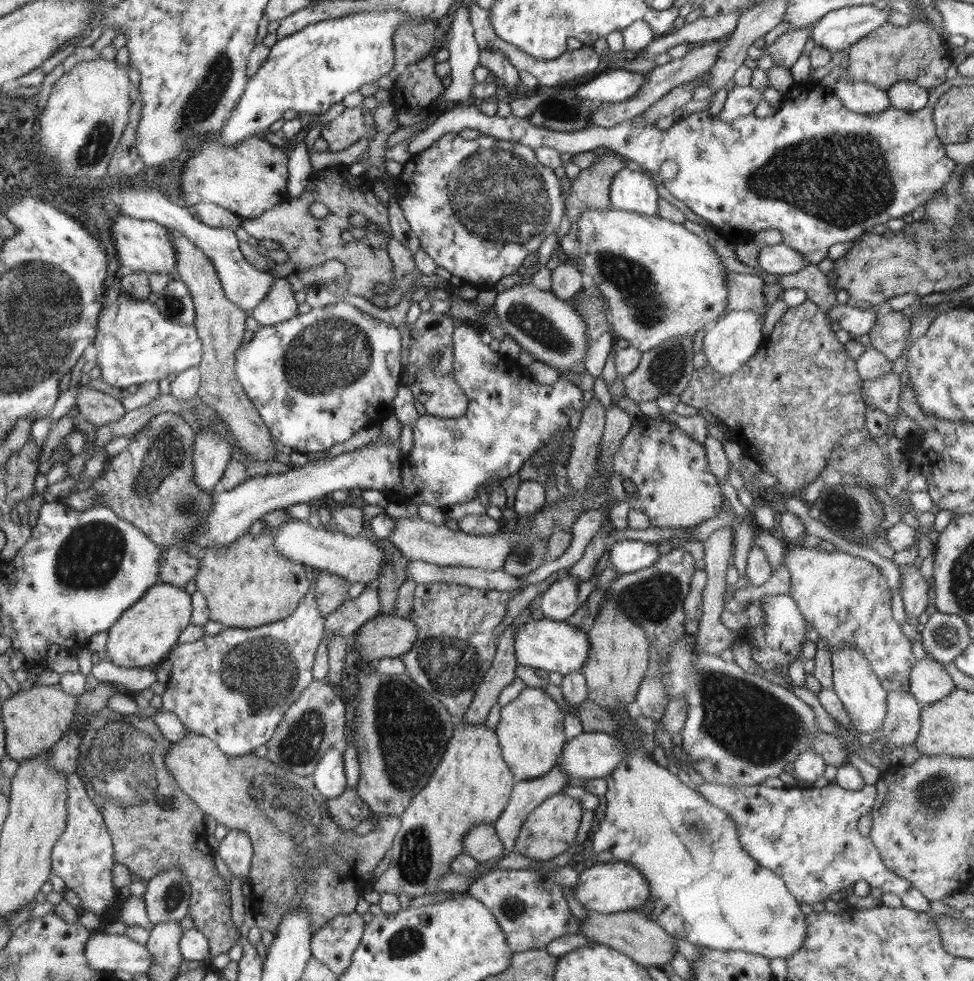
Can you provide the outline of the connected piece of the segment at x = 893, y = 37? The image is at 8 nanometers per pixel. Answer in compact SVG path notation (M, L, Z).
M912 3L917 14L908 22L907 26L895 26L892 23L884 24L869 32L854 42L848 49L848 66L845 74L850 80L868 82L888 90L896 82L914 82L927 91L940 86L946 78L946 70L951 65L951 46L938 33L938 29L928 19L922 8Z

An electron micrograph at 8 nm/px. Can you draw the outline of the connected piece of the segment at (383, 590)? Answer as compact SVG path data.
M370 507L364 508L367 514L367 534L368 539L378 543L380 548L384 549L387 560L382 564L380 574L378 576L377 592L380 601L381 611L385 615L396 615L396 600L400 586L406 581L406 565L408 559L404 558L399 549L391 544L389 540L380 540L372 536L369 530L369 520L384 513L383 509Z

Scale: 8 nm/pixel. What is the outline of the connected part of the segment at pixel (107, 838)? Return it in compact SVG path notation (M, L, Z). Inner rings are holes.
M75 772L68 773L66 780L68 782L66 828L54 844L51 853L52 873L66 883L66 888L72 890L82 901L81 906L84 910L96 913L102 922L117 921L115 910L124 900L119 899L112 883L115 861L111 836L106 829L102 813L92 799L88 798L80 776Z

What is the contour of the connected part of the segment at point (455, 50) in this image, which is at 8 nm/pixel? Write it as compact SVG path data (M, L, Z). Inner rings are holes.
M458 1L460 6L454 12L454 21L450 26L447 49L450 52L447 60L451 66L451 84L445 88L433 104L437 106L441 100L448 101L449 105L460 102L474 102L472 87L474 87L474 69L480 65L480 52L470 23L469 4Z

